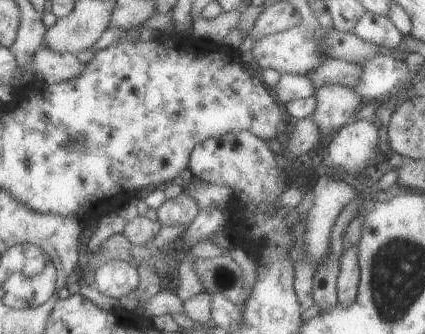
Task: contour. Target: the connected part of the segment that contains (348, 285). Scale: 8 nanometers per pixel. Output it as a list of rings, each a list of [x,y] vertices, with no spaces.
[[[357,244],[343,251],[339,257],[335,298],[337,306],[340,306],[340,308],[348,308],[357,298],[359,271],[357,268],[356,248]]]

